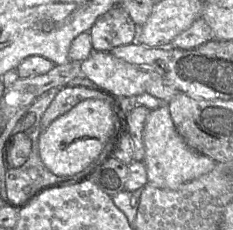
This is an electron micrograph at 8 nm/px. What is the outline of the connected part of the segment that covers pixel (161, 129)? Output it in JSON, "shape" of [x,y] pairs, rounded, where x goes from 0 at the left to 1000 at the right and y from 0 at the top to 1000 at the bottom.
{"shape":[[[695,452],[635,496],[614,557],[622,678],[614,704],[631,739],[635,796],[691,817],[751,826],[790,800],[901,748],[927,704],[820,648],[773,591],[738,526],[721,457]]]}

